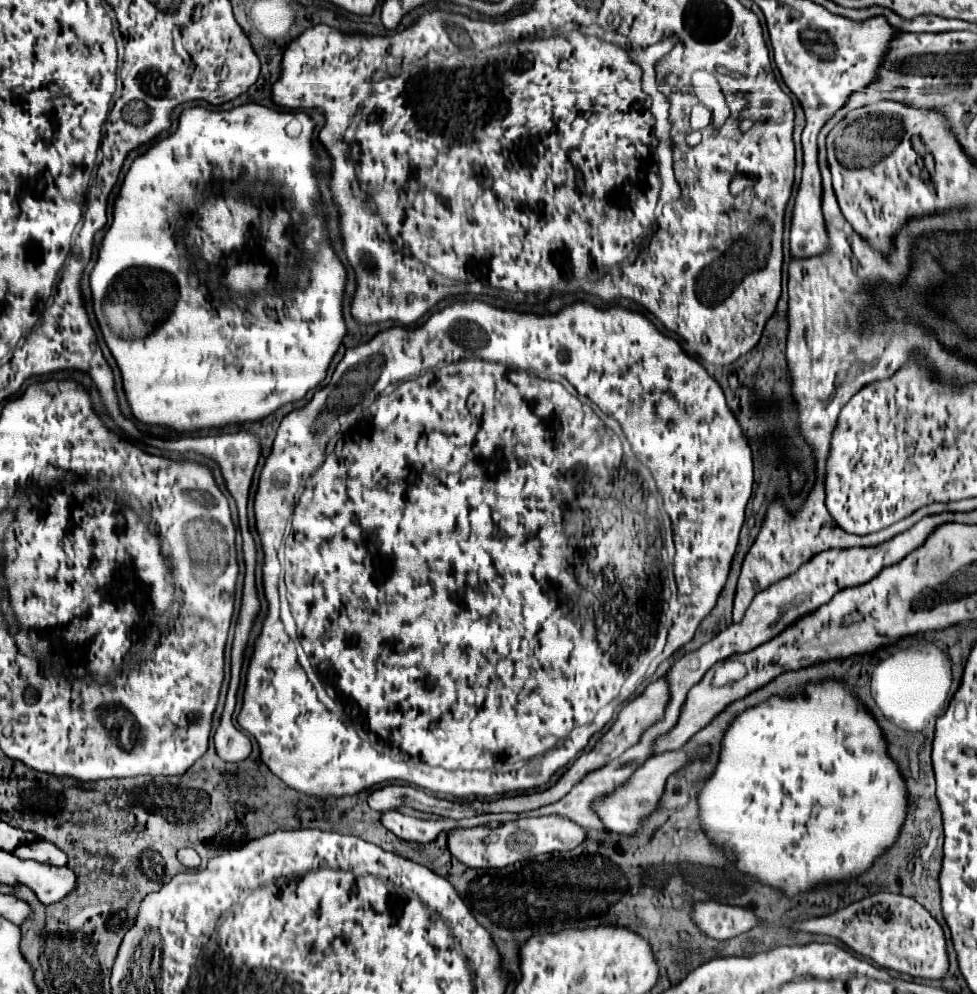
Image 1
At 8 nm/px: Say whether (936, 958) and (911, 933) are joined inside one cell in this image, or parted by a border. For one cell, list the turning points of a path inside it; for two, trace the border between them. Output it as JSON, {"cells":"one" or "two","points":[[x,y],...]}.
{"cells":"one","points":[[935,953]]}

